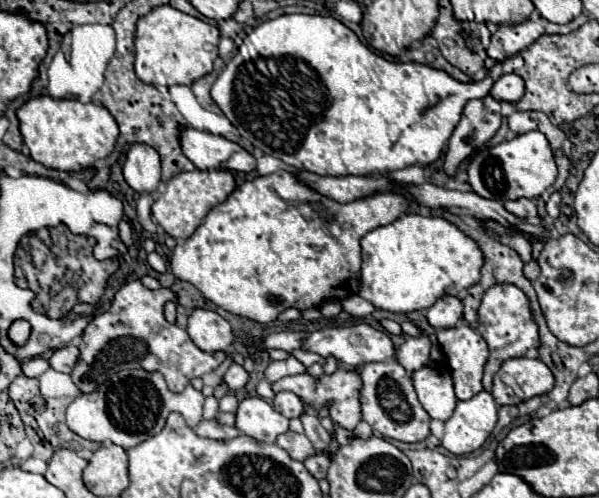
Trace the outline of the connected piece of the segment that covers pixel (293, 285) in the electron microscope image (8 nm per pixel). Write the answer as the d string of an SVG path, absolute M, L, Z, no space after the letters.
M281 169L281 173L245 181L223 203L213 207L203 225L173 249L171 271L177 279L193 283L209 301L225 311L269 324L289 307L303 311L319 307L329 299L341 301L355 295L361 277L361 237L379 225L393 223L407 209L409 199L391 191L377 191L351 203L337 203L299 181L297 175Z

